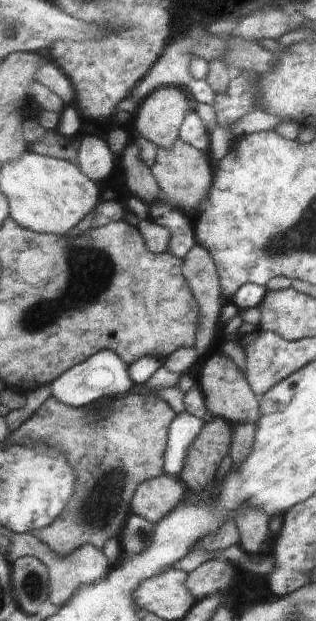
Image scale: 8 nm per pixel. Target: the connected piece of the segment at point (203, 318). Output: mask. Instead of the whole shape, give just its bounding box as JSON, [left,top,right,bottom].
[182,243,224,357]

